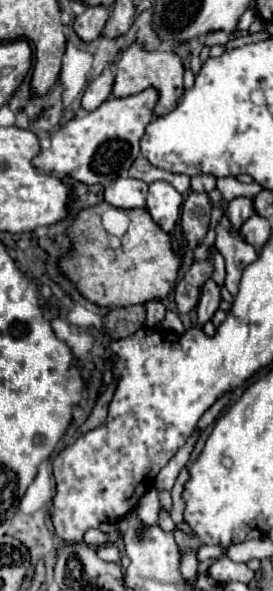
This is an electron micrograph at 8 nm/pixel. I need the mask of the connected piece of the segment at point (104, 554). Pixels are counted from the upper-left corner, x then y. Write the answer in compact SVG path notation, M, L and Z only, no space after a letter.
M103 545L97 549L97 555L103 559L103 561L109 561L109 563L121 563L121 557L119 557L119 549L115 545Z

